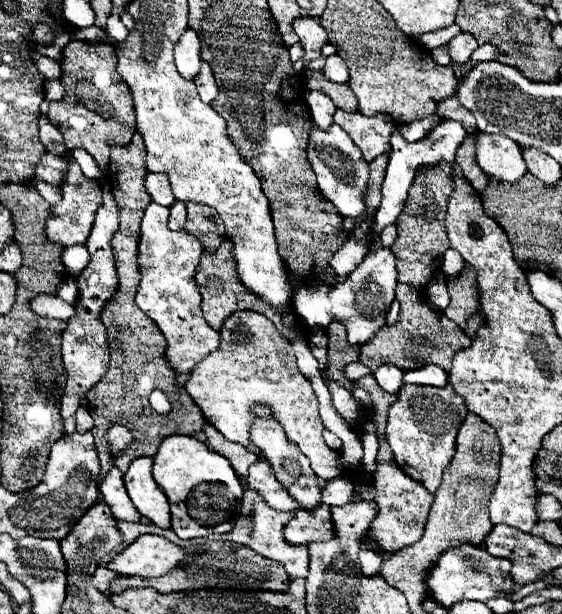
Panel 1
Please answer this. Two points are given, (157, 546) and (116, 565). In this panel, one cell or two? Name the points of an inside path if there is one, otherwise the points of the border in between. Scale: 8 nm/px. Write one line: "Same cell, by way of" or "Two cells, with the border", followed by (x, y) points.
Same cell, by way of (139, 563)

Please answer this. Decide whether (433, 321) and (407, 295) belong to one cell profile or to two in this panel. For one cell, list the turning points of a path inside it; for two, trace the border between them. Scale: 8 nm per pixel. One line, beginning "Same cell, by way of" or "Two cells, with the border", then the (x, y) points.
Same cell, by way of (415, 310)

